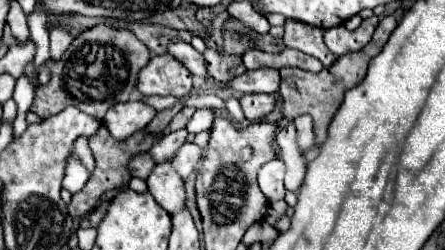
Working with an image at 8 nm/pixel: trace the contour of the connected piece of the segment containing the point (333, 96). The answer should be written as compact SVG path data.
M385 17L379 27L373 33L373 39L367 43L365 49L355 51L355 53L347 53L343 57L337 59L337 63L333 63L333 67L323 67L323 71L319 73L311 73L305 69L297 69L297 67L287 67L281 69L281 85L279 85L279 93L281 93L281 101L279 101L279 109L283 113L283 117L287 119L295 119L297 115L311 115L313 117L313 133L315 133L315 145L321 145L327 139L327 125L331 123L337 107L343 101L343 95L347 89L359 85L363 81L363 77L367 75L367 65L369 61L383 49L383 45L387 43L389 35L393 33L393 29L397 27L395 17Z

